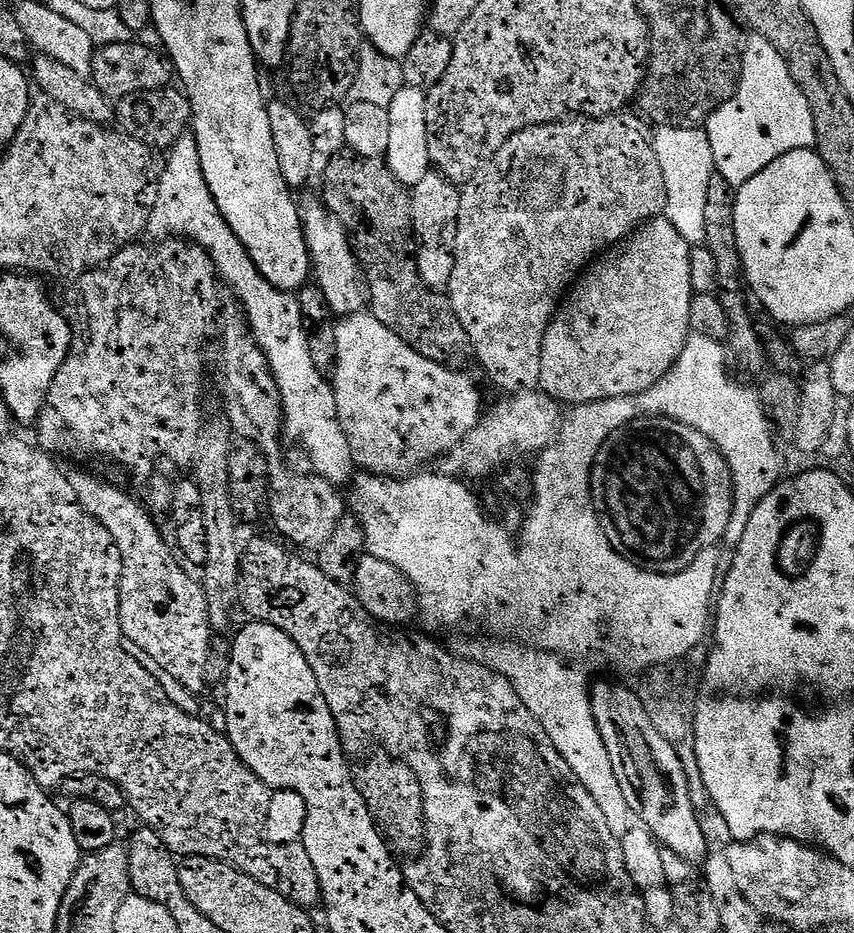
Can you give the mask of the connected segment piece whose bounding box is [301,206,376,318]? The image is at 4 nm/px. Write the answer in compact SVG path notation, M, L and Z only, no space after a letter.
M323 206L303 207L301 218L314 280L326 294L326 300L332 312L337 317L343 318L361 312L366 307L369 311L373 310L376 302L369 298L368 281L364 277L364 271L355 254L355 248L351 244L351 236L340 220Z

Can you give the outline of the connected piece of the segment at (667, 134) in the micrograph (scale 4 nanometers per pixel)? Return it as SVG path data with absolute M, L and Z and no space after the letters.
M666 126L655 129L652 145L662 166L662 178L666 178L666 206L664 216L682 234L689 246L706 245L706 190L710 190L710 178L716 171L710 138L703 127L675 128Z

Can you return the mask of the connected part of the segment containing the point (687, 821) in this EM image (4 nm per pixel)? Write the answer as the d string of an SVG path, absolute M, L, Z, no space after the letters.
M608 678L597 679L591 685L592 713L594 722L600 728L606 754L610 754L610 762L614 762L614 774L618 774L622 794L626 794L626 802L630 802L630 810L638 814L639 823L647 828L663 847L674 850L674 854L686 858L686 862L703 865L710 855L710 845L702 834L702 826L698 826L698 813L692 805L688 776L684 773L677 745L671 744L666 738L662 738L662 734L658 734L658 730L654 730L650 714L646 714L643 702L633 689L631 692L624 684L611 684L604 679Z

